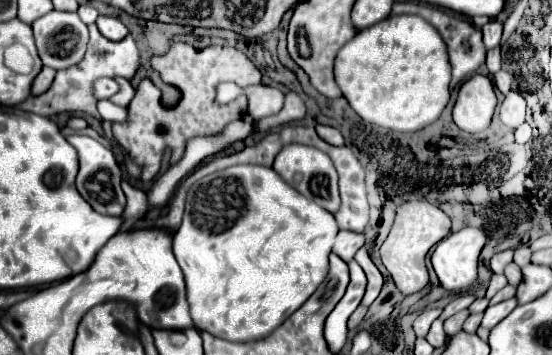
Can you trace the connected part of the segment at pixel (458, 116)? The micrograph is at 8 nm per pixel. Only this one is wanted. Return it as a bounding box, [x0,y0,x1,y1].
[454,75,496,133]

